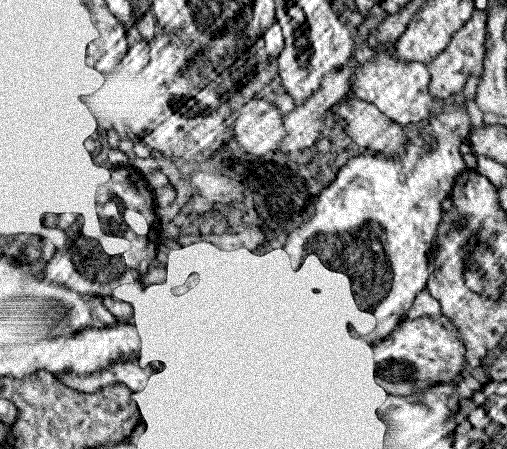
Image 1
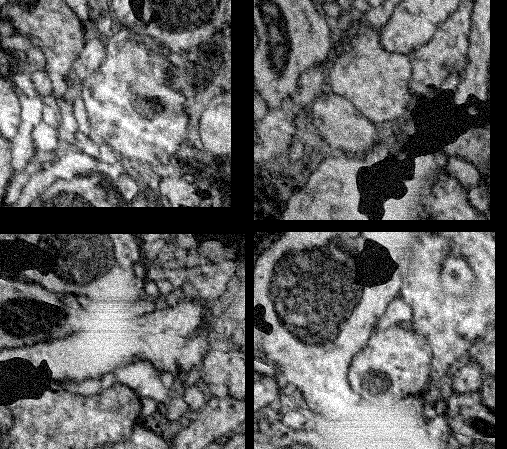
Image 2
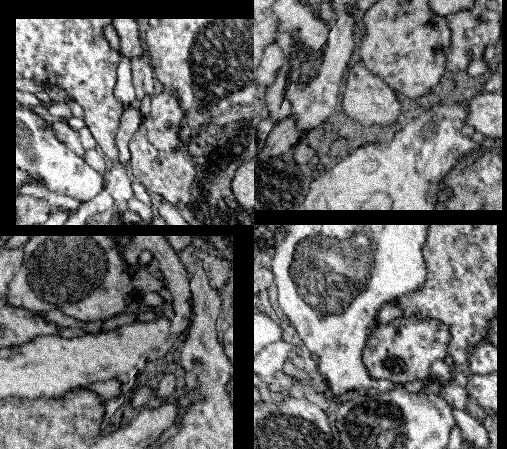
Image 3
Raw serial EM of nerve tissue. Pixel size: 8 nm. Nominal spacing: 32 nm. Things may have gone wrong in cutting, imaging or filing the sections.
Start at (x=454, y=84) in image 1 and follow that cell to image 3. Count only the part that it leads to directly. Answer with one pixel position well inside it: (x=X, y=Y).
(x=473, y=31)

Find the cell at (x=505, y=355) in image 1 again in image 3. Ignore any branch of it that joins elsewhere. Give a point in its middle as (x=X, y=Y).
(x=486, y=360)

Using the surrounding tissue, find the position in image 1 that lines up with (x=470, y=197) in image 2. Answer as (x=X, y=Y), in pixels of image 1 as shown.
(x=502, y=199)

